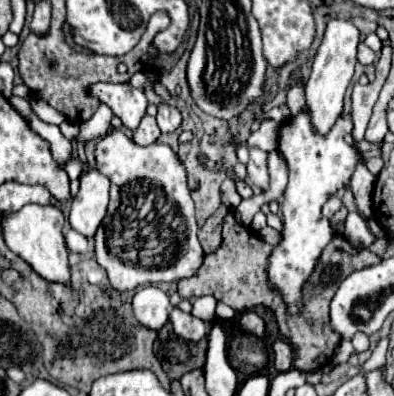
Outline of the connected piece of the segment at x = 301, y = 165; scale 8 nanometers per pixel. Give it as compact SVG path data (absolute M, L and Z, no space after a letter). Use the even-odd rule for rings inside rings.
M307 106L297 116L287 118L279 126L277 150L289 166L289 184L281 202L285 228L281 234L281 242L273 248L273 254L269 258L269 280L273 290L283 294L291 314L299 312L303 282L307 282L319 254L335 236L329 220L323 218L321 208L337 190L349 184L355 166L359 162L365 162L365 158L345 142L345 134L351 134L351 130L353 130L351 116L341 114L335 126L327 132L327 136L317 134L313 130L311 114Z

